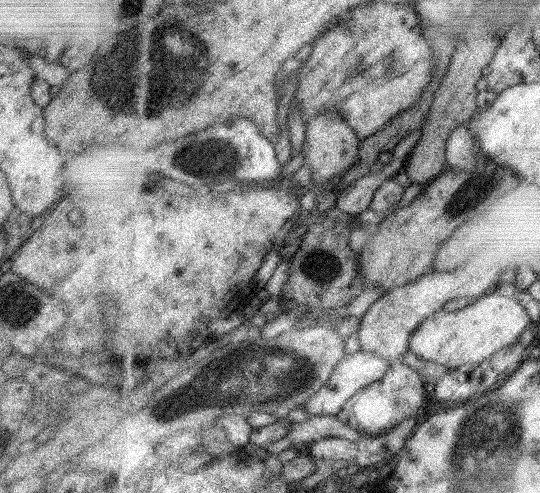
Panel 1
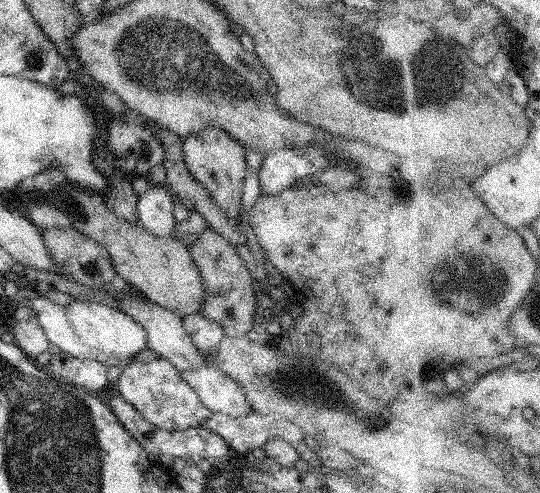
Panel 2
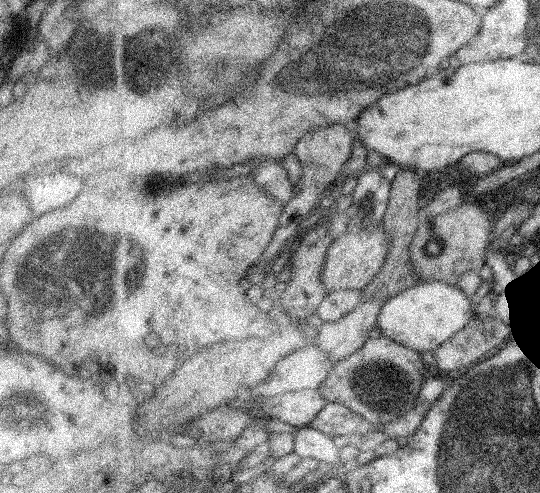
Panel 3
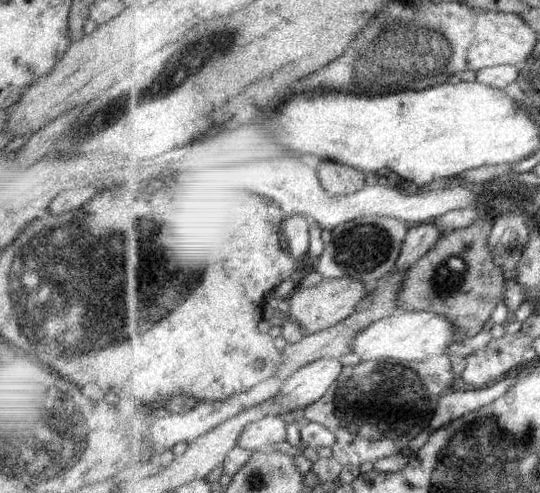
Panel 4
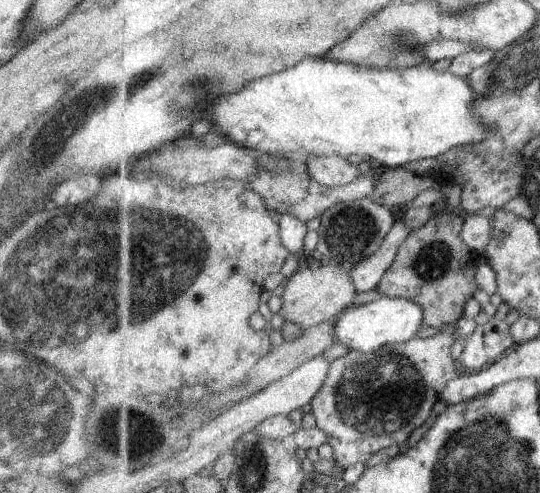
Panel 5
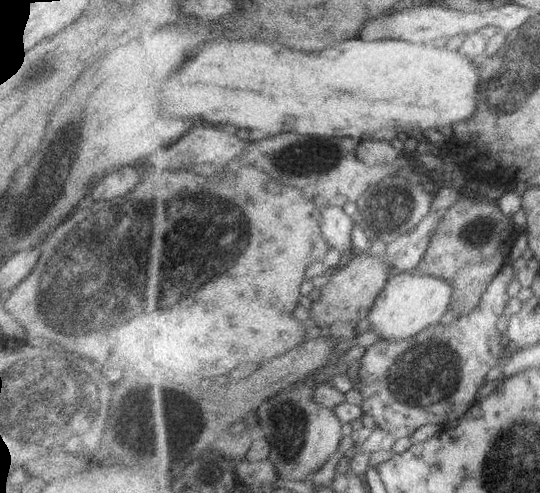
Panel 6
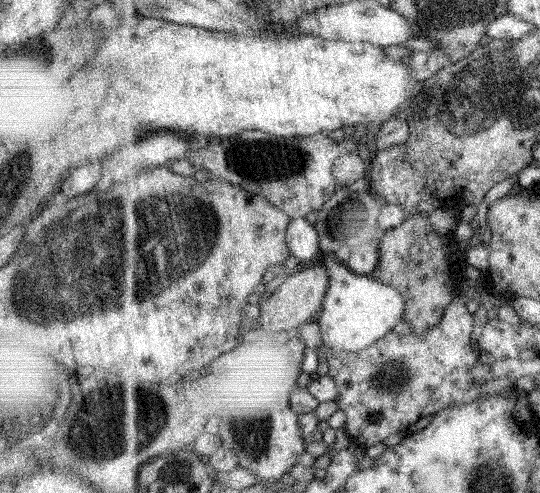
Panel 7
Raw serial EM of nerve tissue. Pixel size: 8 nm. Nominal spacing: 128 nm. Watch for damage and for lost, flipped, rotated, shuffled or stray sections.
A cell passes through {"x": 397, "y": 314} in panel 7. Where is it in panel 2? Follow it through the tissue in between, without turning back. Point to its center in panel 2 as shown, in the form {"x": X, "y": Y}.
{"x": 92, "y": 331}

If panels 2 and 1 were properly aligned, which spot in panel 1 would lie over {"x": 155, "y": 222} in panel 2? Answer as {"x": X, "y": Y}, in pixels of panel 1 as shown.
{"x": 381, "y": 220}

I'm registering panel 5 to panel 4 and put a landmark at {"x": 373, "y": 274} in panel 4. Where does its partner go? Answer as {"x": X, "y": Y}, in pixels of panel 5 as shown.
{"x": 369, "y": 252}

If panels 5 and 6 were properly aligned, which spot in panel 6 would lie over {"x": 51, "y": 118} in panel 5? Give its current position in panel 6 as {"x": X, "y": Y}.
{"x": 77, "y": 107}

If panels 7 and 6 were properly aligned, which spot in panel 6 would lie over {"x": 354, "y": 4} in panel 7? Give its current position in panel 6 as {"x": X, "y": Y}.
{"x": 379, "y": 5}

